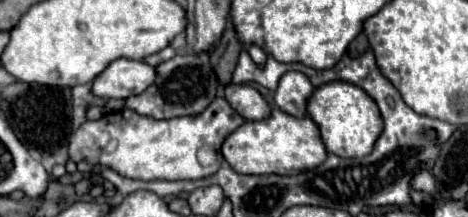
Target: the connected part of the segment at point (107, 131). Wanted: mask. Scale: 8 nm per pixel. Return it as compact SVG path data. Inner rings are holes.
M216 97L202 113L172 117L172 119L152 119L146 115L138 115L136 111L124 107L116 113L106 113L98 121L86 121L70 139L70 159L82 161L86 159L90 165L104 165L120 175L130 175L130 179L202 179L214 175L220 165L220 147L224 139L238 129L244 119L228 105L224 97ZM204 151L214 153L214 161L206 163Z

